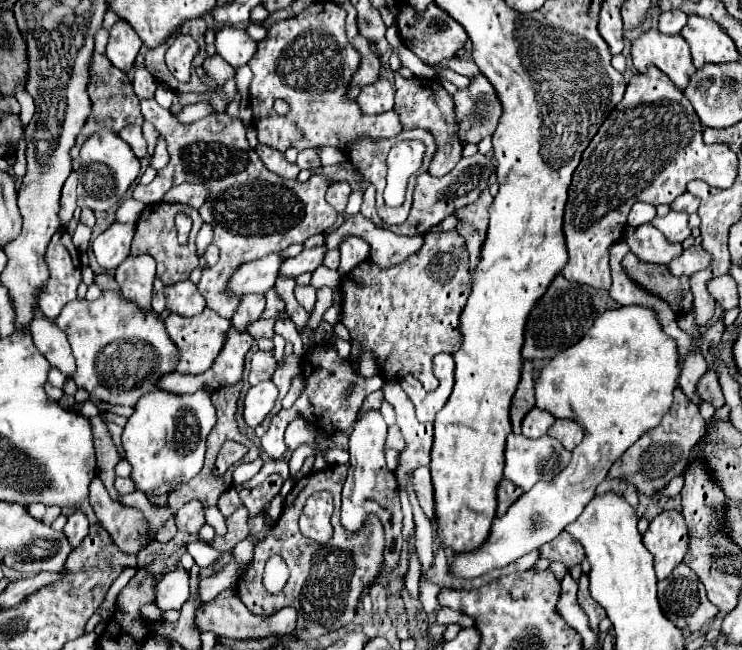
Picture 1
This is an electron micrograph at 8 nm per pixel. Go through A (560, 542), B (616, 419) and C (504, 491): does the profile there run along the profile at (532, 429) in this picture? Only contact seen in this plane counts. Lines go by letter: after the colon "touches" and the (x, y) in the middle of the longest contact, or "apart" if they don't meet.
A: apart
B: touches (546, 410)
C: apart

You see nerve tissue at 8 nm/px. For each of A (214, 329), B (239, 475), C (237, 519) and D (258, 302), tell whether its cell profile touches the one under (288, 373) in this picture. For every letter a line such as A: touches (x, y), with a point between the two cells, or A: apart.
A: apart
B: apart
C: apart
D: apart

